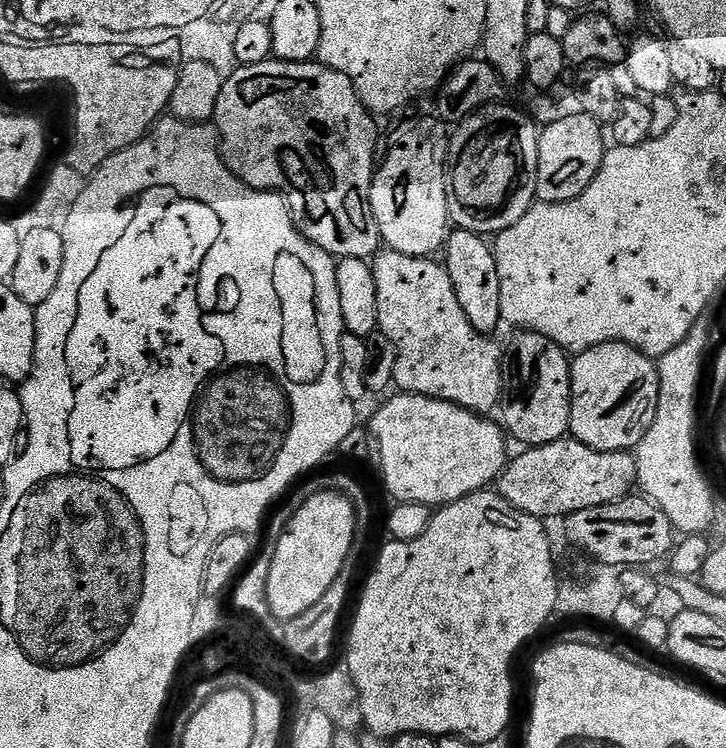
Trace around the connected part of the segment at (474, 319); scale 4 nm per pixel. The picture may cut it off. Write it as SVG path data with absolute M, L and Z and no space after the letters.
M453 231L446 241L442 263L450 274L450 282L454 282L454 294L458 294L458 302L466 318L470 318L470 326L492 334L502 324L502 285L498 282L498 262L493 245L484 240L487 239L479 232Z

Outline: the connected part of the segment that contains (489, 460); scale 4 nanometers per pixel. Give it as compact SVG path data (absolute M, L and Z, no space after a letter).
M411 394L395 395L373 414L370 423L370 435L378 460L380 456L380 472L384 475L384 484L393 496L393 501L443 506L458 502L475 492L483 492L499 481L510 459L510 451L505 429L495 419L492 421L487 415L471 412L445 400L431 400L428 396Z

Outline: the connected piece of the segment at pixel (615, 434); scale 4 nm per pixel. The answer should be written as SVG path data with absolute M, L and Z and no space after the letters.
M611 340L608 344L599 344L593 348L588 348L585 352L579 353L571 361L572 365L572 405L570 406L570 429L571 439L582 442L599 452L627 452L635 449L640 440L650 430L654 422L654 414L658 410L658 394L660 393L660 374L657 365L649 357L643 356L637 348L632 348L628 344L620 344L616 340Z

